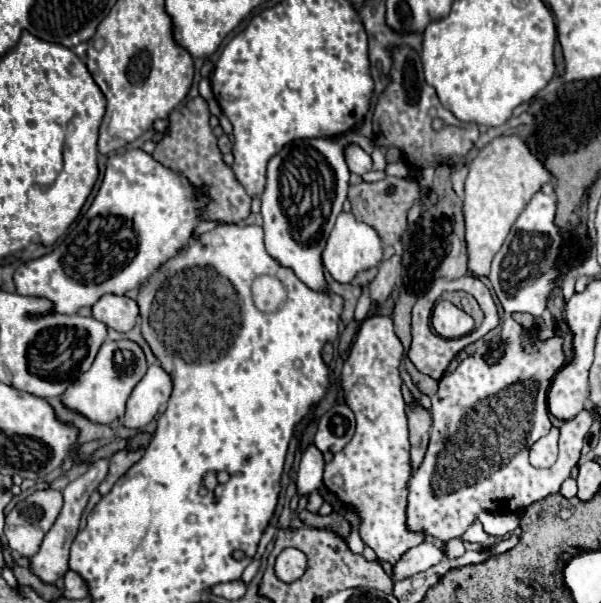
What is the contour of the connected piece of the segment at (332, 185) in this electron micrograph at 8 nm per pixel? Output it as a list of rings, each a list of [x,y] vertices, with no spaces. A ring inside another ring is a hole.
[[[355,132],[343,136],[343,140],[303,140],[289,144],[279,154],[275,154],[267,164],[267,186],[261,196],[261,214],[265,230],[265,248],[281,266],[291,268],[295,276],[315,292],[327,292],[327,282],[323,276],[321,254],[325,242],[335,226],[335,218],[343,208],[349,186],[349,168],[345,162],[343,148],[347,144],[359,144],[365,152],[373,152],[375,144],[371,138],[363,138]],[[317,156],[317,178],[311,174],[311,186],[303,180],[309,178],[309,172],[315,172]]]

